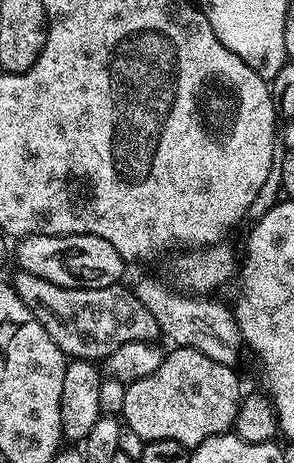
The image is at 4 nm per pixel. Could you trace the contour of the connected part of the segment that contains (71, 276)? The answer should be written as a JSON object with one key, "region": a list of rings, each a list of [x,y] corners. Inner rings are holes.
{"region":[[[78,233],[77,235],[33,235],[18,242],[19,266],[22,272],[49,279],[57,287],[74,289],[100,289],[122,282],[125,262],[123,256],[109,243],[97,235]]]}

